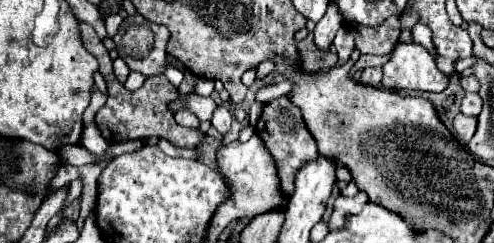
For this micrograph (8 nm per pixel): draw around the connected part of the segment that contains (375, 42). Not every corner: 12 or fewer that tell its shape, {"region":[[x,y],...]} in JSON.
{"region":[[400,17],[376,27],[348,23],[361,54],[386,55],[400,37]]}

